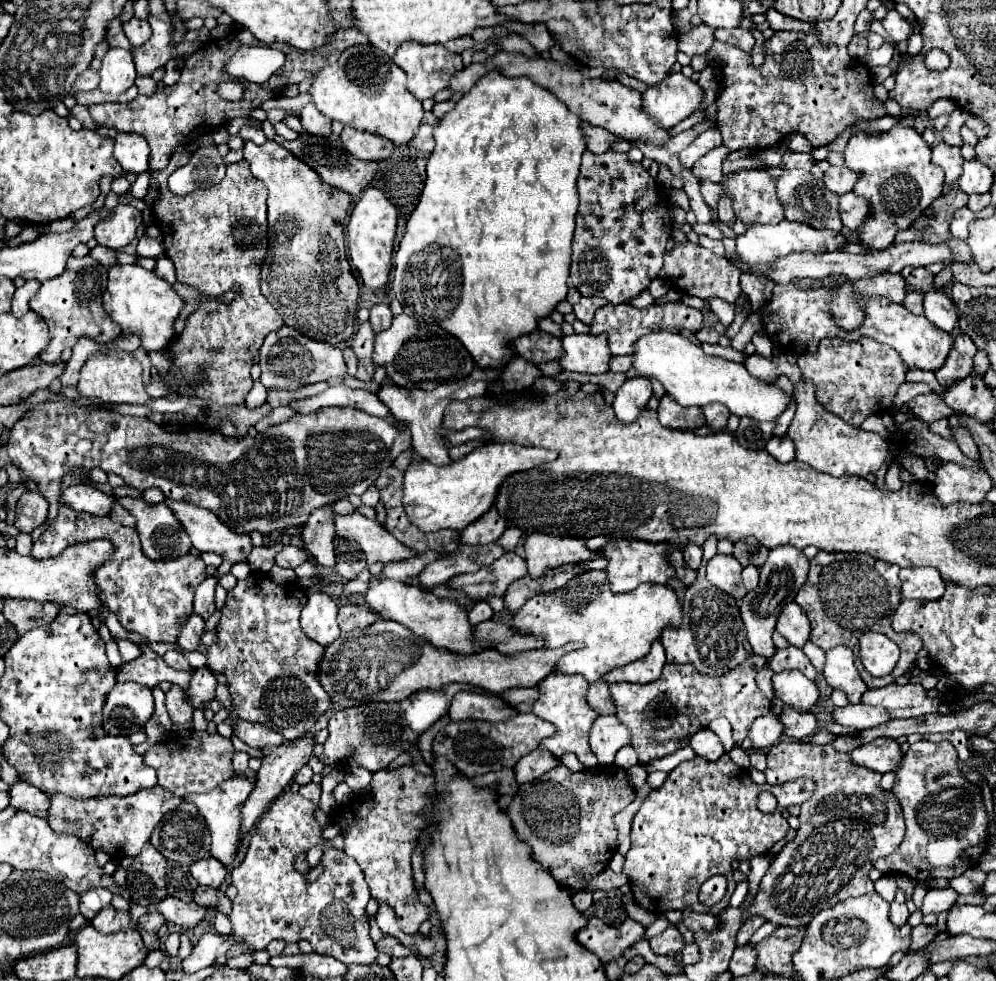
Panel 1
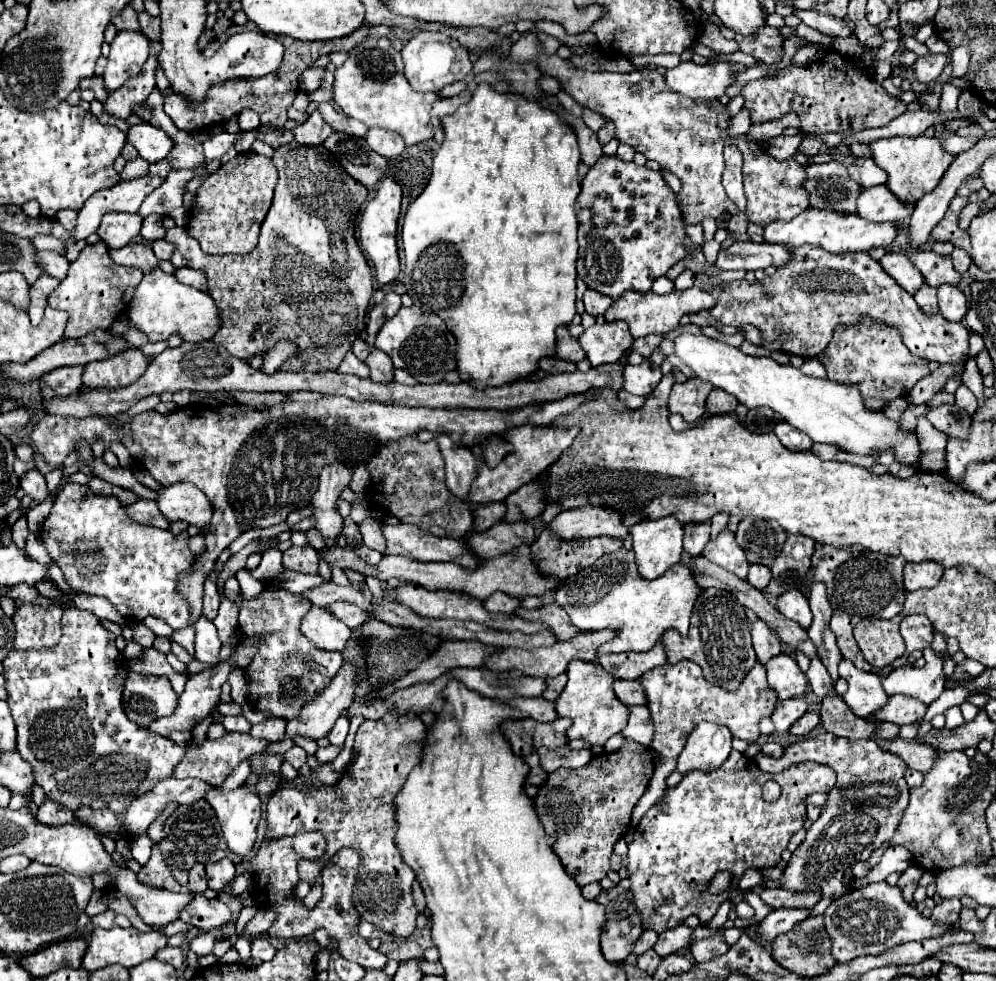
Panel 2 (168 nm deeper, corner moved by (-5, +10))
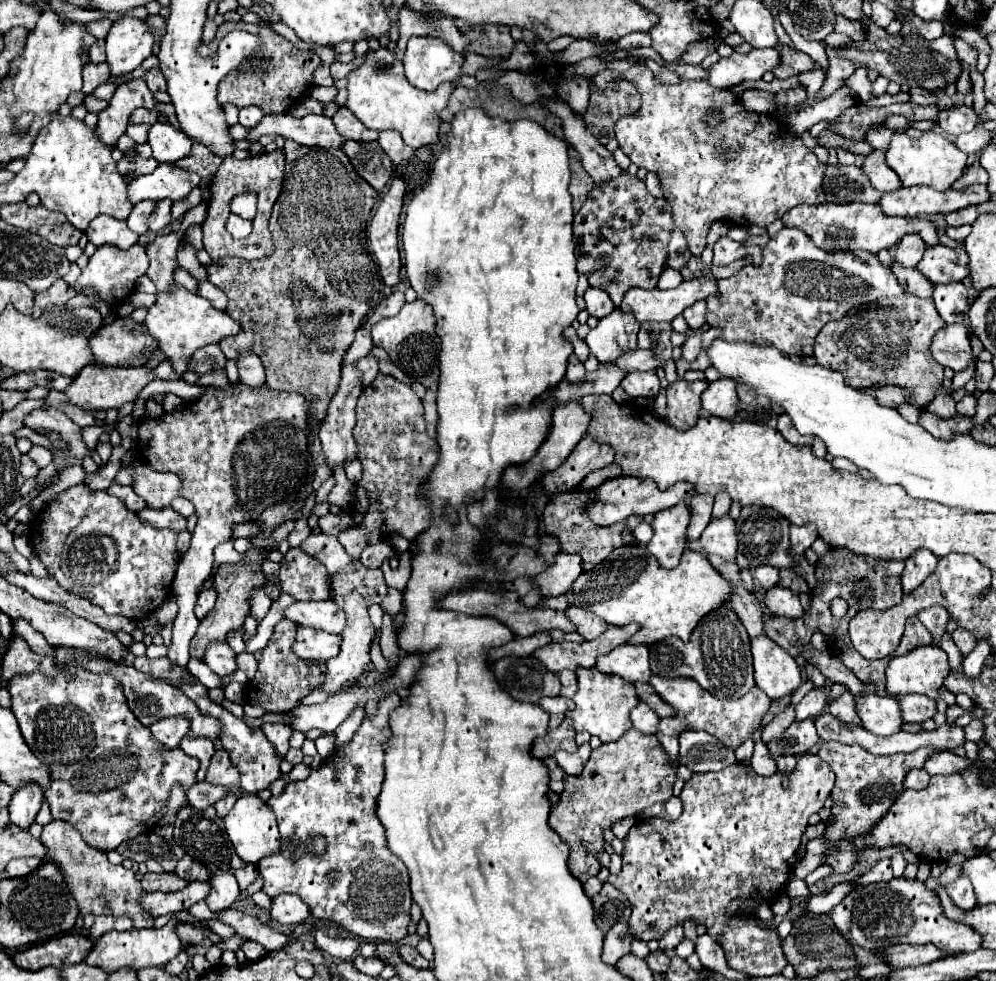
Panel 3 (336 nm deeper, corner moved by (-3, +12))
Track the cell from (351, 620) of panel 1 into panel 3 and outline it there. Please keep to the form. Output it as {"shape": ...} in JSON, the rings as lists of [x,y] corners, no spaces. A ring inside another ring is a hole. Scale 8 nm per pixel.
{"shape":[[[320,600],[320,602],[294,602],[286,612],[286,618],[290,618],[296,624],[326,630],[326,632],[342,632],[346,628],[346,614],[334,600]]]}

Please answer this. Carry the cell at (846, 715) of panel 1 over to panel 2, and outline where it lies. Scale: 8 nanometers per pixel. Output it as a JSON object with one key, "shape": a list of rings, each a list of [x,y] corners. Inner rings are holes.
{"shape":[[[896,694],[896,696],[890,696],[890,702],[880,712],[876,712],[876,718],[904,726],[904,724],[914,724],[922,720],[924,714],[926,714],[926,704],[922,704],[916,698]]]}

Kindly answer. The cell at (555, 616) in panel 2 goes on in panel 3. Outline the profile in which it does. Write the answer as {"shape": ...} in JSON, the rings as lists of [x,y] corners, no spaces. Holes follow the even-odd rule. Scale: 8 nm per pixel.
{"shape":[[[568,606],[566,610],[566,616],[570,618],[570,622],[576,626],[576,632],[584,638],[584,640],[594,640],[598,638],[608,626],[604,620],[596,618],[592,612],[584,610],[584,608],[578,608],[578,606]]]}

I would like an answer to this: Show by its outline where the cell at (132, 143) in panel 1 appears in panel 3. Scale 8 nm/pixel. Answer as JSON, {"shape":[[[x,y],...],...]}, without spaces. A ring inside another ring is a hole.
{"shape":[[[160,122],[150,126],[148,144],[152,146],[152,156],[160,164],[176,162],[186,154],[190,154],[192,148],[192,140],[184,132],[176,130],[170,124],[160,124]]]}

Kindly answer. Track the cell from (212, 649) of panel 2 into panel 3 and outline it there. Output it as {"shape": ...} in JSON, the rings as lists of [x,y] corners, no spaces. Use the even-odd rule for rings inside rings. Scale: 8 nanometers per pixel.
{"shape":[[[226,642],[224,644],[210,644],[210,648],[206,648],[206,652],[204,652],[204,662],[218,676],[226,676],[236,670],[236,654]]]}

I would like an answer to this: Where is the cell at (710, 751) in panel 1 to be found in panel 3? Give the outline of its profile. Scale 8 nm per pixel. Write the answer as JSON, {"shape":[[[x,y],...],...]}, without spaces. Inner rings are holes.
{"shape":[[[694,730],[680,734],[680,764],[688,766],[692,772],[718,772],[730,762],[736,762],[734,752],[712,734]]]}

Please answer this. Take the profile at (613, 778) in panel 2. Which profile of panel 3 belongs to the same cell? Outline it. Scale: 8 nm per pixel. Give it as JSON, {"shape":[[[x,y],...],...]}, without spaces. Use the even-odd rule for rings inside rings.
{"shape":[[[630,728],[620,740],[592,750],[580,776],[564,776],[564,792],[550,810],[550,826],[572,848],[572,858],[568,860],[570,872],[580,882],[596,876],[602,868],[598,854],[604,850],[604,832],[610,830],[614,822],[636,816],[640,810],[668,800],[674,780],[676,768],[666,760],[666,752],[652,734],[640,734]]]}

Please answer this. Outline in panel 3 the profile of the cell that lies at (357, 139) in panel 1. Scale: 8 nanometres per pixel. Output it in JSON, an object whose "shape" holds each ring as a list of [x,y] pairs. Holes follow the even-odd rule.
{"shape":[[[384,130],[384,132],[380,132],[380,134],[378,134],[378,144],[382,146],[382,150],[390,156],[390,160],[392,160],[394,164],[400,164],[400,162],[408,160],[408,158],[412,156],[412,152],[414,152],[410,146],[404,144],[402,136],[400,136],[398,132],[394,132],[394,130]]]}

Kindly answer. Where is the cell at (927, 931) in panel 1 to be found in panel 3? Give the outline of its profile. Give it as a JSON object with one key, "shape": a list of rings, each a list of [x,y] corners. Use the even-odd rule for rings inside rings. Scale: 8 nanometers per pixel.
{"shape":[[[960,876],[956,882],[948,884],[946,892],[952,898],[952,902],[961,910],[971,910],[976,906],[976,896],[972,890],[972,884],[964,876]]]}

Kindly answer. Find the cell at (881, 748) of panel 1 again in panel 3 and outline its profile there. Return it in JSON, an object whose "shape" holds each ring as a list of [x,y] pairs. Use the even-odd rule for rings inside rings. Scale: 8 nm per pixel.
{"shape":[[[938,752],[934,756],[930,756],[930,760],[926,760],[924,770],[934,776],[934,774],[952,774],[952,772],[962,772],[970,766],[968,758],[956,756],[952,752]]]}

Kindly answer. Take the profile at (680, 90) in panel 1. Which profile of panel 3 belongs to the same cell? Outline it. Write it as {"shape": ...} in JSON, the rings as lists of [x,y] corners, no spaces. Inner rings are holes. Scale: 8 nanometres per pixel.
{"shape":[[[774,48],[752,50],[750,54],[734,52],[708,68],[708,84],[714,88],[732,88],[746,80],[760,80],[762,74],[772,70],[778,62],[780,54]]]}

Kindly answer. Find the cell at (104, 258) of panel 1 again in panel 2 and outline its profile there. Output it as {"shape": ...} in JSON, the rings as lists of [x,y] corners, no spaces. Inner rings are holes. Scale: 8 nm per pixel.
{"shape":[[[130,244],[120,250],[110,250],[110,256],[122,266],[142,268],[144,274],[150,274],[154,268],[158,268],[158,258],[154,256],[150,244]]]}

